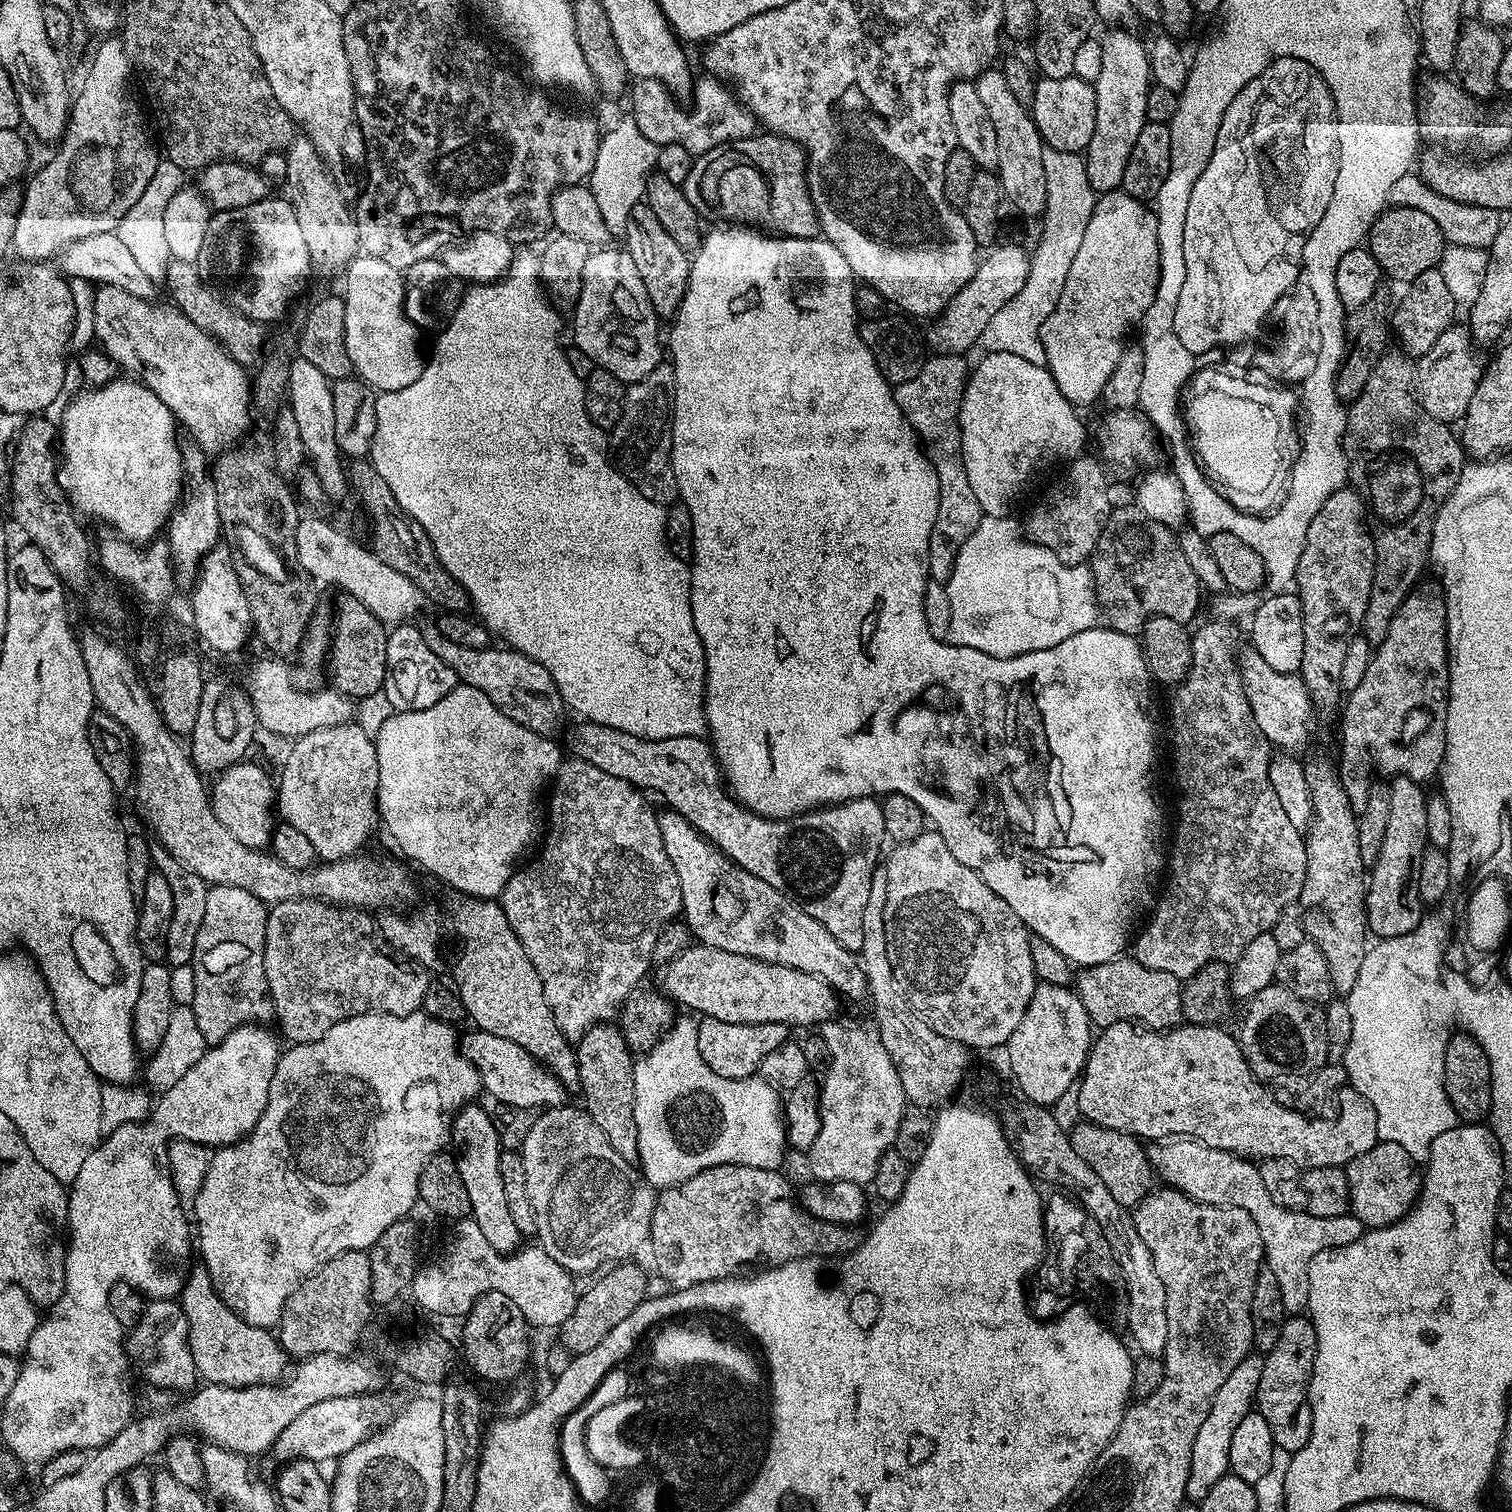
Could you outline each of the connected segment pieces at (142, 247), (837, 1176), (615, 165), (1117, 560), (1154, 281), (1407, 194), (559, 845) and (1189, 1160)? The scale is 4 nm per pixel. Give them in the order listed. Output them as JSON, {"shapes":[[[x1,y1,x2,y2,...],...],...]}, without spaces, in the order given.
{"shapes":[[[161,162,156,168,154,178,150,178,150,186,142,190,142,198,138,198,138,202,134,202,131,210,120,219,118,234,126,245,126,250,130,250,130,255,134,262,138,262,142,274,146,274,154,282,163,281,170,263,166,250,166,233,162,227,162,214,166,214,166,204,170,202,170,198,174,198,174,194,178,194,178,190,185,187,184,176,185,169]],[[873,1030,868,1035,868,1102,856,1102,860,1098,852,1096,852,1090,844,1094,840,1090,840,1080,825,1071,820,1090,820,1117,822,1127,818,1138,814,1138,812,1151,807,1153,811,1179,826,1182,854,1182,871,1185,882,1154,886,1154,896,1143,898,1126,909,1107,898,1070,882,1046,880,1033]],[[635,126,627,127,612,128,609,132,607,129,603,133,590,177,590,187,598,210,602,210,602,218,610,230,623,230,626,218,630,218,630,210,644,200,644,187,655,169,656,156,660,152,660,145,650,142,642,130]],[[1113,507,1100,535,1100,541,1096,543,1096,550,1090,557,1092,581,1096,587,1096,602,1103,619,1104,616,1108,619,1105,620,1107,627,1127,636,1139,637,1148,620,1155,616,1174,618,1185,625,1195,618,1196,611,1200,608,1202,587,1193,567,1186,562,1177,537,1173,529,1167,528,1162,522,1154,522,1154,518,1147,516,1140,508]],[[1129,192,1103,193,1097,199,1094,214,1090,214,1086,234,1082,234,1082,246,1078,246,1078,254,1074,254,1074,262,1070,262,1066,286,1062,286,1062,294,1050,318,1042,322,1040,331,1048,373,1073,406,1092,404,1101,399,1103,388,1126,349,1125,342,1120,339,1127,334,1128,328,1135,324,1137,327,1143,321,1146,310,1150,310,1154,302,1159,281,1160,251,1155,211,1145,201,1135,200]],[[1409,174,1395,182,1390,189,1388,204,1393,208,1422,210,1422,214,1429,216,1438,225,1438,230,1442,230,1445,241,1458,247,1491,249,1494,238,1498,238,1498,230,1502,223,1501,213,1497,209,1446,198,1446,194,1438,194,1438,190,1434,190,1416,174]],[[568,758,561,763,550,784,552,797,546,800,546,835,539,849,540,857,533,864,525,863,506,882,503,892,498,897,498,903,504,909,506,918,518,934,526,954,530,954,530,962,534,962,534,970,538,970,538,978,542,982,542,990,546,994,546,1002,554,1014,554,1022,558,1022,558,1030,569,1042,575,1042,590,1030,595,1024,606,1024,619,1017,628,997,641,987,640,979,653,967,652,955,658,942,658,934,662,929,673,923,681,915,682,886,678,886,678,874,674,874,674,862,666,854,666,846,662,846,662,830,657,809,648,805,649,797,641,789,630,782,622,782,622,778,614,778,614,774,606,774,606,770,598,770,598,766,590,766,590,762]],[[1172,1138,1164,1143,1149,1143,1147,1150,1148,1161,1152,1164,1153,1173,1159,1179,1161,1176,1164,1179,1161,1181,1165,1185,1175,1188,1177,1192,1183,1192,1188,1199,1196,1200,1199,1204,1213,1204,1219,1208,1246,1210,1246,1214,1250,1214,1250,1218,1254,1218,1254,1222,1258,1222,1258,1230,1262,1234,1262,1242,1264,1243,1266,1267,1274,1274,1274,1278,1278,1278,1278,1290,1282,1290,1282,1306,1285,1313,1304,1314,1308,1311,1308,1303,1310,1302,1310,1274,1308,1271,1314,1254,1327,1248,1335,1248,1338,1244,1354,1242,1366,1231,1363,1222,1351,1214,1338,1218,1318,1218,1311,1216,1306,1210,1291,1212,1278,1206,1278,1202,1274,1202,1274,1198,1270,1198,1270,1194,1266,1194,1266,1185,1262,1182,1262,1174,1259,1167,1251,1159,1235,1156,1234,1153,1221,1148,1211,1148,1201,1140]]]}

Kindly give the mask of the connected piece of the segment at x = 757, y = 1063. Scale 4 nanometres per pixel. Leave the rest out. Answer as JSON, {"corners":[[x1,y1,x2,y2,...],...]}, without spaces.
{"corners":[[706,1016,698,1023,698,1054,702,1054,702,1062,706,1062,714,1074,722,1074,722,1078,746,1080,759,1073,766,1054,789,1043,788,1032,790,1028,787,1024,731,1024]]}

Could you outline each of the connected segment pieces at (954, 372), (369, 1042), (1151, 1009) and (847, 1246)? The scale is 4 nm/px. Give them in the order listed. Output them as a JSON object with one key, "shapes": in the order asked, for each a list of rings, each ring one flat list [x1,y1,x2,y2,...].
{"shapes":[[[932,354,924,361,918,374,908,382,894,388,896,401,902,414,916,431,916,436,934,466,940,483,938,518,930,529,928,574,937,584,947,585,954,564,958,562,958,550,962,550,966,538,978,530,981,518,978,498,966,478,966,466,962,458,962,434,960,433,960,407,964,388,968,385,970,364,960,354]],[[423,1010,414,1014,406,1014,405,1016,395,1016,394,1014,386,1014,385,1012,367,1012,366,1014,358,1014,354,1018,346,1018,334,1026,330,1026,330,1030,326,1030,326,1034,314,1042,292,1044,289,1047,289,1052,288,1049,281,1051,280,1060,277,1062,276,1069,274,1070,274,1078,270,1078,270,1094,266,1102,266,1110,262,1110,262,1118,258,1118,258,1126,254,1126,254,1130,247,1133,243,1138,237,1139,235,1144,220,1146,220,1149,215,1149,212,1152,210,1170,206,1170,206,1182,202,1182,202,1190,198,1194,198,1202,194,1209,194,1232,198,1237,198,1252,199,1255,200,1252,204,1255,202,1264,210,1274,212,1287,215,1288,216,1293,226,1302,226,1306,230,1306,230,1310,237,1312,246,1323,266,1329,271,1329,273,1326,279,1325,280,1315,284,1312,288,1296,304,1277,312,1275,313,1272,319,1270,320,1265,325,1264,328,1260,333,1260,334,1257,340,1256,344,1252,363,1252,371,1248,374,1242,378,1242,378,1238,382,1238,382,1234,386,1229,394,1226,394,1222,405,1219,411,1213,408,1211,415,1204,418,1204,420,1200,420,1175,426,1166,426,1162,430,1162,430,1158,445,1147,444,1143,446,1145,449,1143,452,1134,453,1116,465,1104,473,1103,477,1099,476,1095,481,1095,482,1092,478,1070,464,1057,461,1045,458,1043,458,1032,456,1036,455,1030,456,1028,451,1023,436,1020,434,1017,428,1016]],[[1117,958,1110,962,1080,968,1074,976,1074,991,1079,996,1089,1020,1103,1030,1123,1020,1139,1022,1153,1030,1175,1028,1184,1020,1182,982,1174,974,1150,970,1134,958]],[[719,1164,694,1174,694,1178,686,1178,686,1182,663,1189,656,1197,648,1235,658,1275,668,1280,673,1289,689,1288,707,1280,725,1280,759,1260,761,1265,775,1266,801,1260,803,1256,839,1258,864,1241,863,1227,827,1224,804,1211,794,1195,794,1188,792,1192,791,1182,782,1173,774,1168,758,1170,754,1166]]]}

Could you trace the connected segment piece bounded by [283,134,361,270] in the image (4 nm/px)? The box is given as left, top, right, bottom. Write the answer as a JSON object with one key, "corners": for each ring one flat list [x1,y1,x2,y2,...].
{"corners":[[303,134,297,135,286,149,286,178,283,187,288,188,286,199,298,218,306,250,310,250,312,263,318,268,344,270,361,251,356,221,350,211,349,201,338,190,320,152]]}

